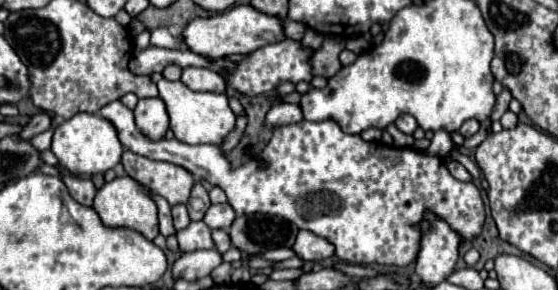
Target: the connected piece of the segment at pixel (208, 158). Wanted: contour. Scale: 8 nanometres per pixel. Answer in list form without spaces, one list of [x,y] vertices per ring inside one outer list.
[[[113,101],[105,105],[99,113],[107,121],[111,121],[125,149],[137,155],[145,155],[149,159],[167,161],[185,167],[197,179],[205,179],[211,185],[221,187],[227,193],[227,201],[237,215],[253,215],[253,213],[277,215],[281,219],[291,221],[299,229],[325,237],[335,247],[335,257],[345,263],[363,263],[363,265],[379,263],[379,265],[407,267],[417,259],[421,247],[419,223],[423,221],[425,211],[443,219],[461,237],[461,243],[475,239],[483,231],[485,207],[481,201],[481,191],[473,183],[457,181],[447,171],[445,161],[441,157],[427,155],[425,151],[417,151],[413,147],[399,149],[375,141],[363,141],[359,135],[343,133],[341,127],[331,119],[319,123],[303,119],[293,125],[277,127],[277,131],[273,133],[271,141],[261,151],[261,155],[239,167],[231,167],[229,159],[217,145],[187,145],[187,143],[179,143],[177,139],[151,141],[137,129],[133,121],[133,111],[125,107],[121,101]]]

